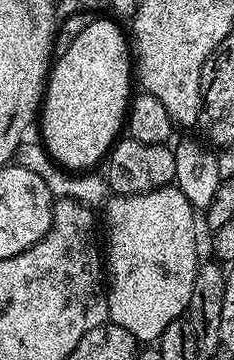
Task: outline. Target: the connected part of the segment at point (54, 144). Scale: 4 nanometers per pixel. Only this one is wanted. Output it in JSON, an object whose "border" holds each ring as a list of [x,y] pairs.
{"border":[[[101,17],[91,19],[83,32],[52,62],[43,104],[39,110],[41,136],[44,149],[57,165],[69,171],[89,171],[97,160],[104,158],[112,150],[123,126],[127,121],[127,110],[131,100],[129,93],[129,77],[131,81],[131,45],[127,33],[113,21]]]}

